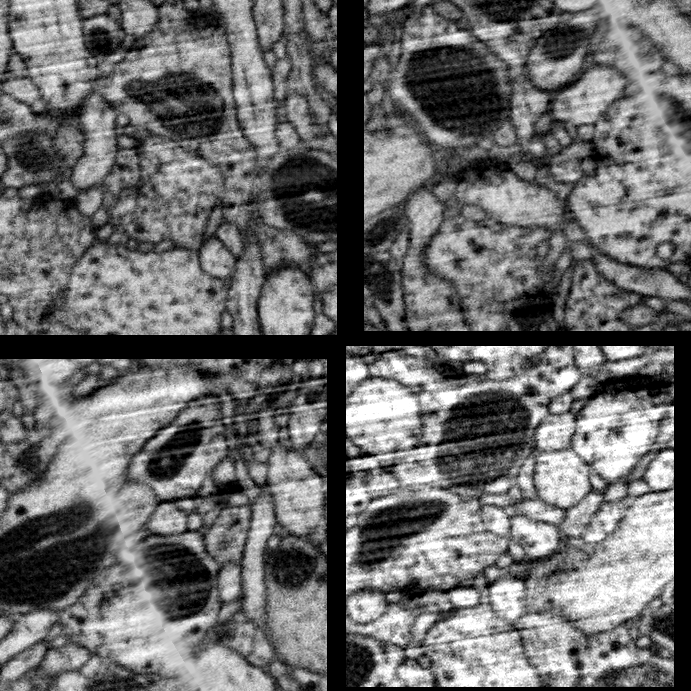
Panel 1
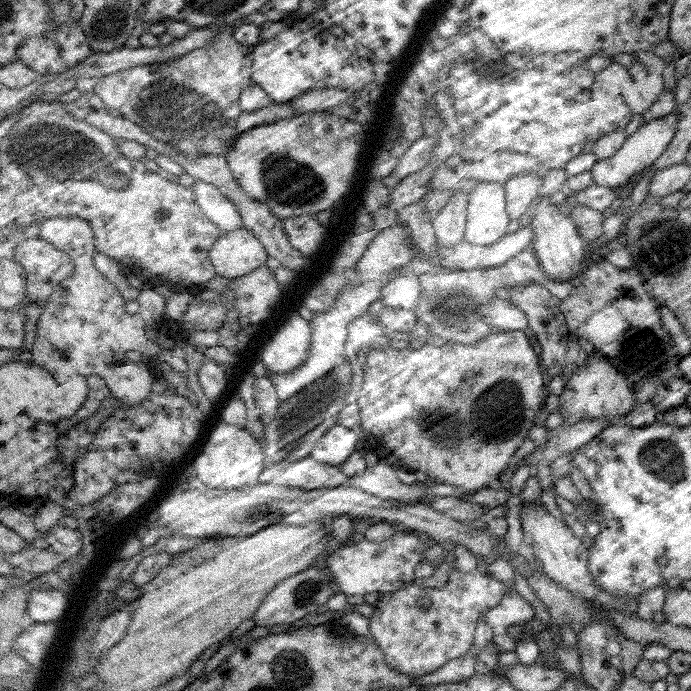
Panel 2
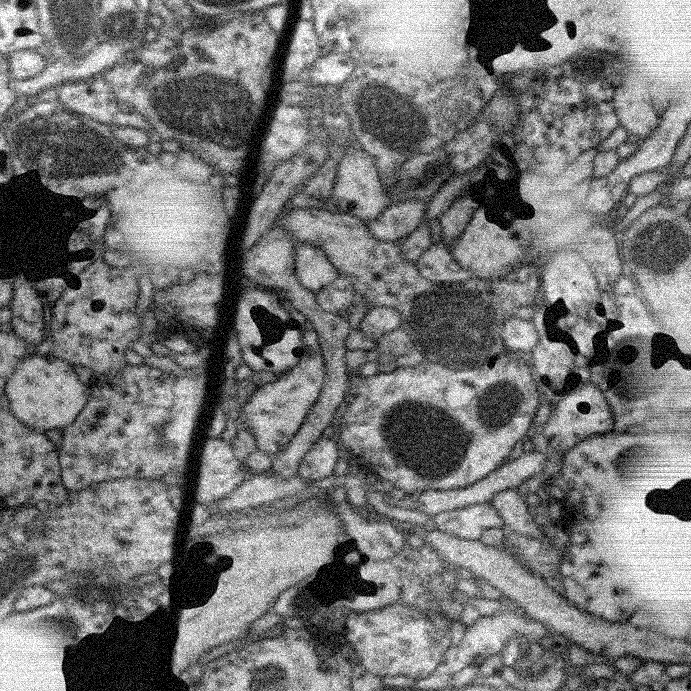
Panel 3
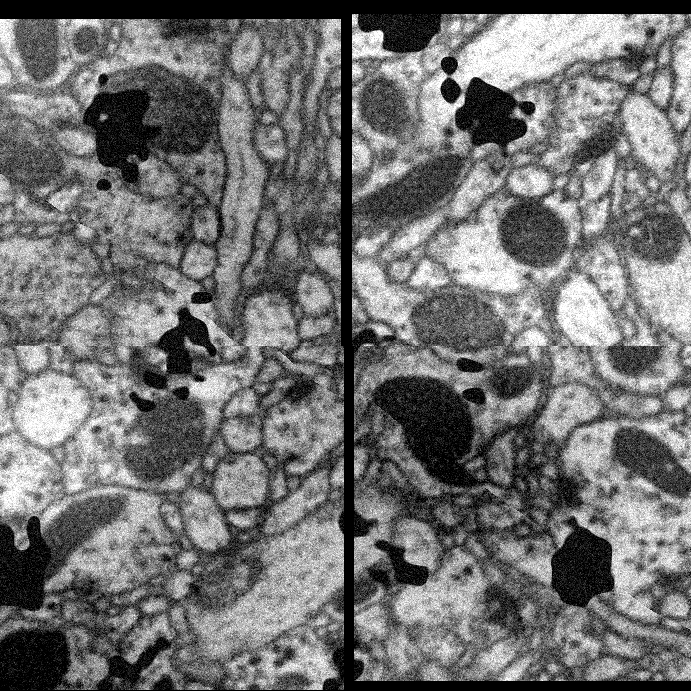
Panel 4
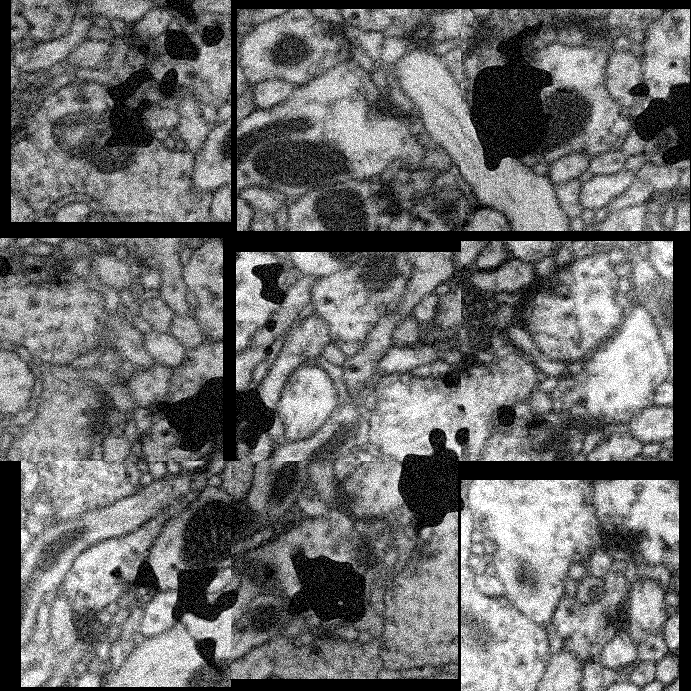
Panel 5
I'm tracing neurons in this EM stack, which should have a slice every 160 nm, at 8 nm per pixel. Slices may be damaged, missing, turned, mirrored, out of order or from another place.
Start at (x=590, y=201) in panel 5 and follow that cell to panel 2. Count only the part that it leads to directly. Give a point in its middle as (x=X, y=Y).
(x=647, y=144)

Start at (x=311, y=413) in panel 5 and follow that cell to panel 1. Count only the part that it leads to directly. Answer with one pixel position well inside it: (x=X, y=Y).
(x=287, y=311)

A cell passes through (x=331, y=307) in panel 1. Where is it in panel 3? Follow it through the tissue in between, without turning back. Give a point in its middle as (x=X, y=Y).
(x=316, y=273)

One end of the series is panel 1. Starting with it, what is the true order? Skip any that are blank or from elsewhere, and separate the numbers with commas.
1, 4, 3, 2, 5

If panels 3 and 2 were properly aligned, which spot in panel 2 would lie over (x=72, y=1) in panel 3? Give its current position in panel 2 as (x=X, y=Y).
(x=62, y=12)

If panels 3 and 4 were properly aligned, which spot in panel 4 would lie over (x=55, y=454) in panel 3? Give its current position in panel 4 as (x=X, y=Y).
(x=53, y=460)

